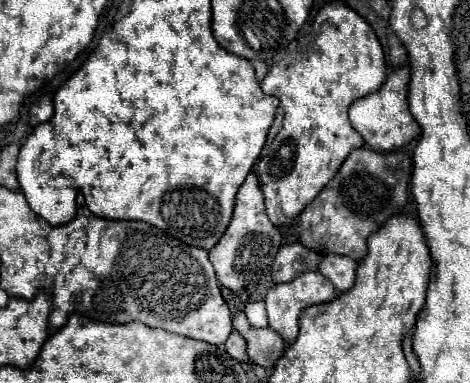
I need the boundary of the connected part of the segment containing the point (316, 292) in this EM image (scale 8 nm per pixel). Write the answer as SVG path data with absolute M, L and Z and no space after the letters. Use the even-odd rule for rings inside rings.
M304 272L300 276L296 276L290 282L284 284L276 284L268 290L264 302L266 302L266 312L268 312L268 322L270 328L276 330L286 344L292 344L298 336L298 314L312 304L320 304L320 302L328 302L336 296L336 288L332 286L332 282L322 276L320 272Z

